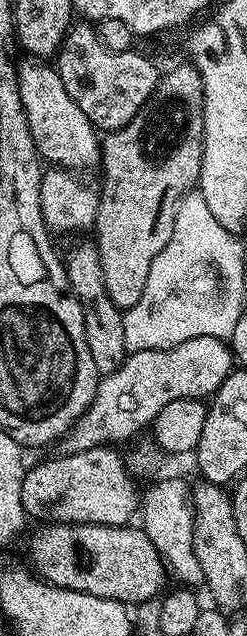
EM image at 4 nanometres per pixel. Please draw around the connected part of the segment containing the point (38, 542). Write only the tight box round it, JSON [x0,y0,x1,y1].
[30,524,169,607]

